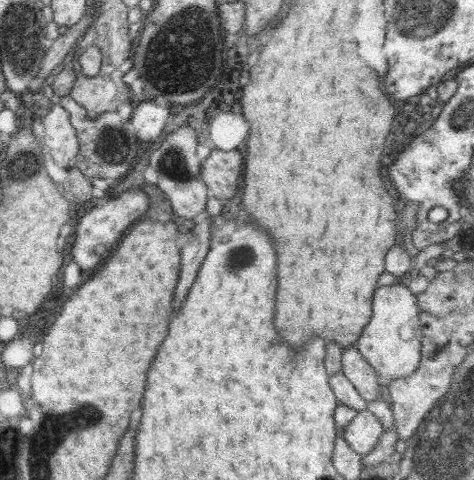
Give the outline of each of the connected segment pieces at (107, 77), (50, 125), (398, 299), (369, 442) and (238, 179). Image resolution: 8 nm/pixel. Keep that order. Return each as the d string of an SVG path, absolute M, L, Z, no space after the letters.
M104 56L102 60L102 74L93 77L86 76L80 72L80 64L74 66L75 81L69 96L72 97L91 119L99 114L116 111L121 103L130 103L128 96L125 96L129 87L123 82L124 75L118 67L129 56Z
M60 104L51 105L39 120L44 126L42 146L54 162L67 170L79 151L76 129L72 126L68 111Z
M400 280L392 286L379 286L375 290L372 303L373 315L363 328L355 346L364 360L377 372L381 389L386 390L385 382L410 376L421 362L421 320L416 295L412 294L405 280Z
M366 408L357 412L345 426L342 436L350 448L364 458L378 444L380 435L384 431L382 423Z
M212 149L203 160L200 178L209 188L211 196L218 199L234 198L242 185L242 155L238 150Z

